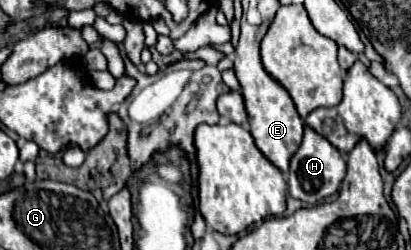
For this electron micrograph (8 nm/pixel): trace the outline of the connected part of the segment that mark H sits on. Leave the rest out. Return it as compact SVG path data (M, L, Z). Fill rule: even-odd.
M305 125L303 131L303 141L295 155L291 157L291 167L289 167L289 193L295 199L301 199L305 203L315 205L317 201L323 201L325 197L337 193L343 177L345 177L347 165L343 153L333 147L323 135L319 135L315 129Z

